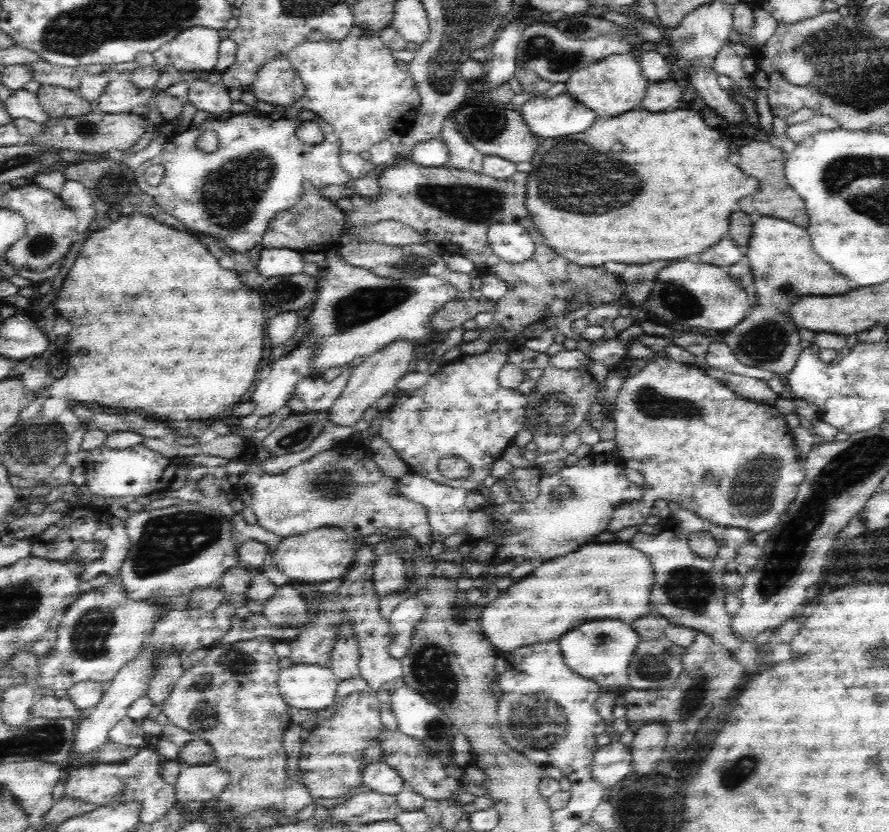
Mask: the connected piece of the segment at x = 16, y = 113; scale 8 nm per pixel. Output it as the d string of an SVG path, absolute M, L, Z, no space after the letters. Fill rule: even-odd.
M25 88L13 90L3 103L9 115L14 119L28 119L42 126L49 119L39 104L37 95Z

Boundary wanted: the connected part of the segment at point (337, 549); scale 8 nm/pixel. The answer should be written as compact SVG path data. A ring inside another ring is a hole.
M338 527L316 528L302 534L283 538L273 556L273 563L279 572L286 575L291 582L328 582L340 577L349 568L356 551L357 543Z

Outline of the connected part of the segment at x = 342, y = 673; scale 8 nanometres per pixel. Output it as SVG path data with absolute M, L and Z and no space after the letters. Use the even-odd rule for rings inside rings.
M342 623L337 630L339 639L331 652L329 666L338 682L360 676L358 668L358 643L350 623Z

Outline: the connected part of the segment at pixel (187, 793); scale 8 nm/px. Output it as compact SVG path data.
M180 763L178 782L175 784L177 802L208 802L216 800L230 782L230 775L215 763L190 766Z

